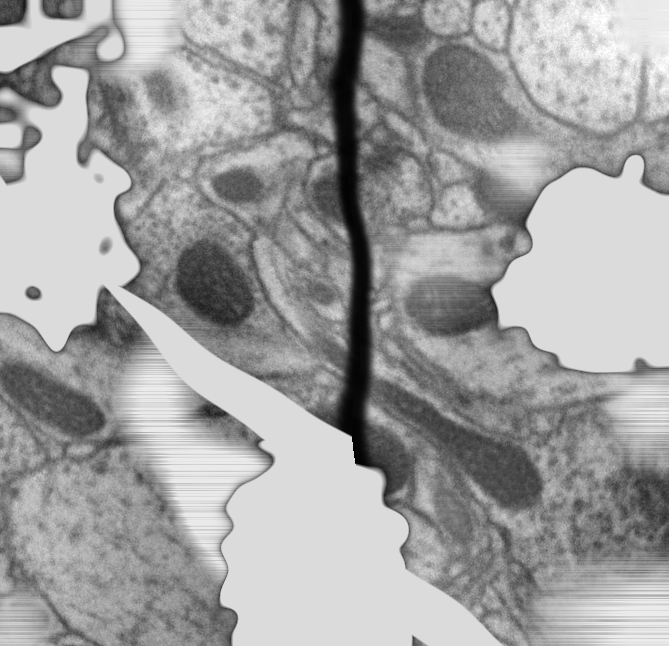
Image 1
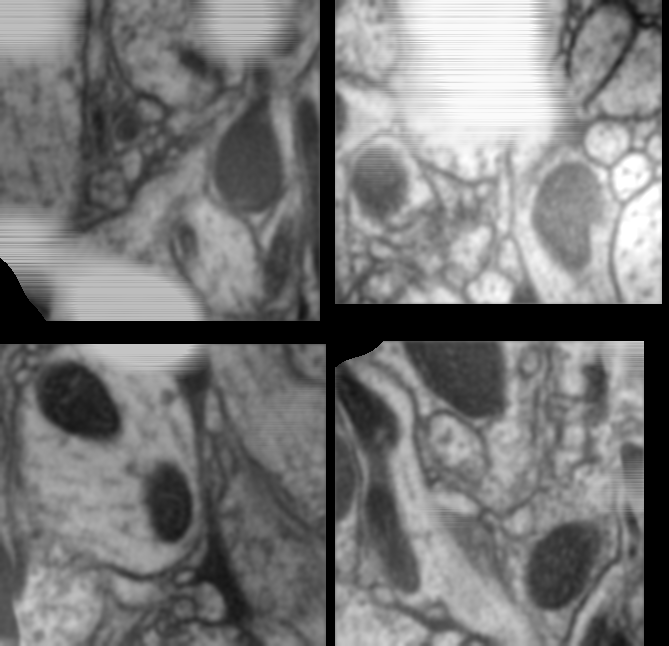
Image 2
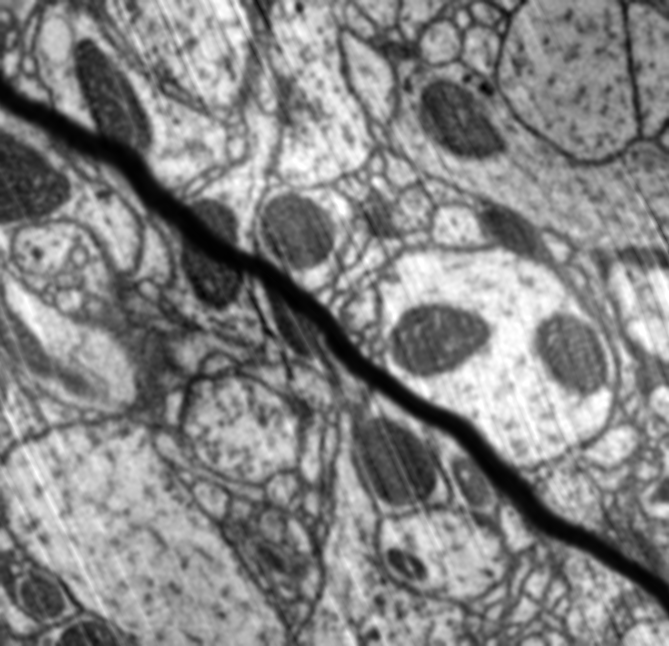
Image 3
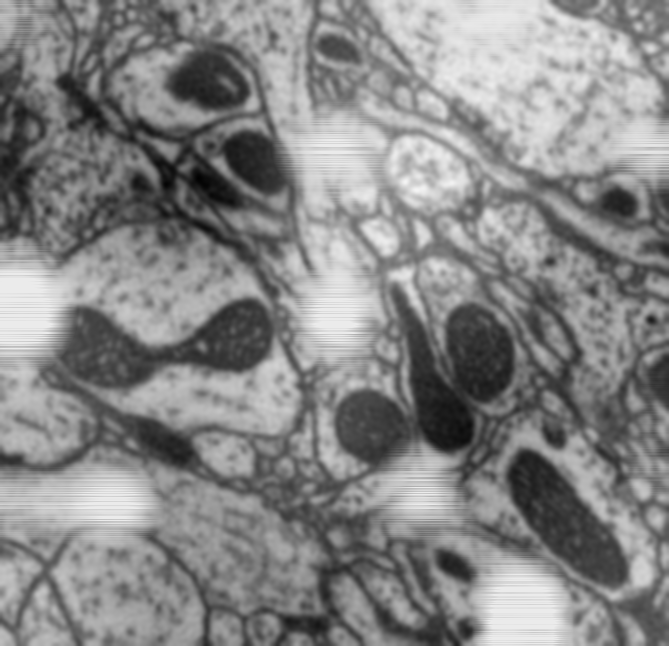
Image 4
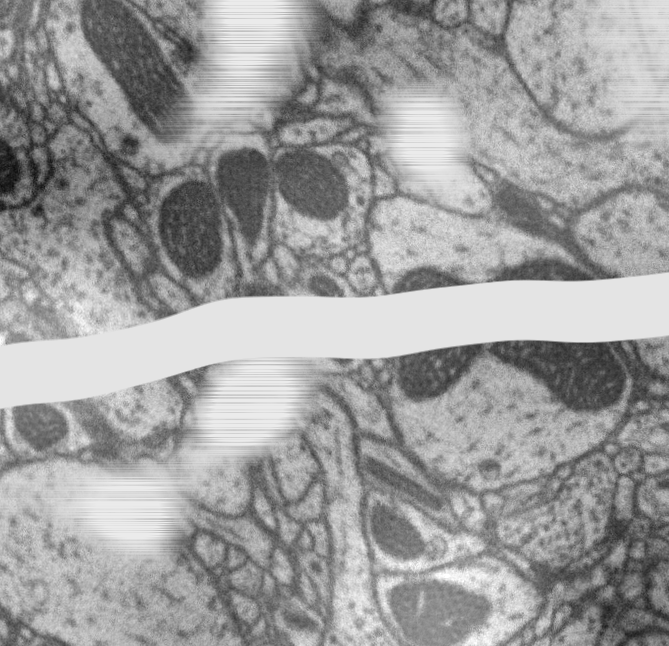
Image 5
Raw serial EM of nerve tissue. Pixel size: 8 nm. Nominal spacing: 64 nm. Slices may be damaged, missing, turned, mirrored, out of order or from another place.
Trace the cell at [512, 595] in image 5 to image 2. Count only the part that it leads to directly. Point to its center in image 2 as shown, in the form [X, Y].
[215, 250]

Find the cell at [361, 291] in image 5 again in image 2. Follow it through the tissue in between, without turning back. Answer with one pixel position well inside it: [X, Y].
[381, 288]

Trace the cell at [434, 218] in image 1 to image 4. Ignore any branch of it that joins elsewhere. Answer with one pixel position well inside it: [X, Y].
[230, 455]

